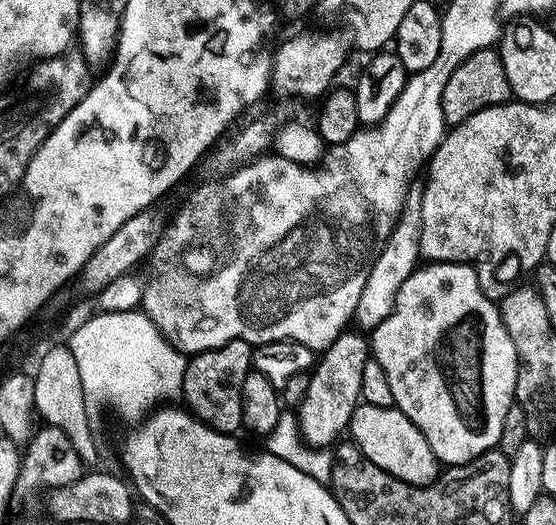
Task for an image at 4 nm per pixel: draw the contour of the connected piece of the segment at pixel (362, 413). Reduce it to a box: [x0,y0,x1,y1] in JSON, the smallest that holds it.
[351,403,442,485]

